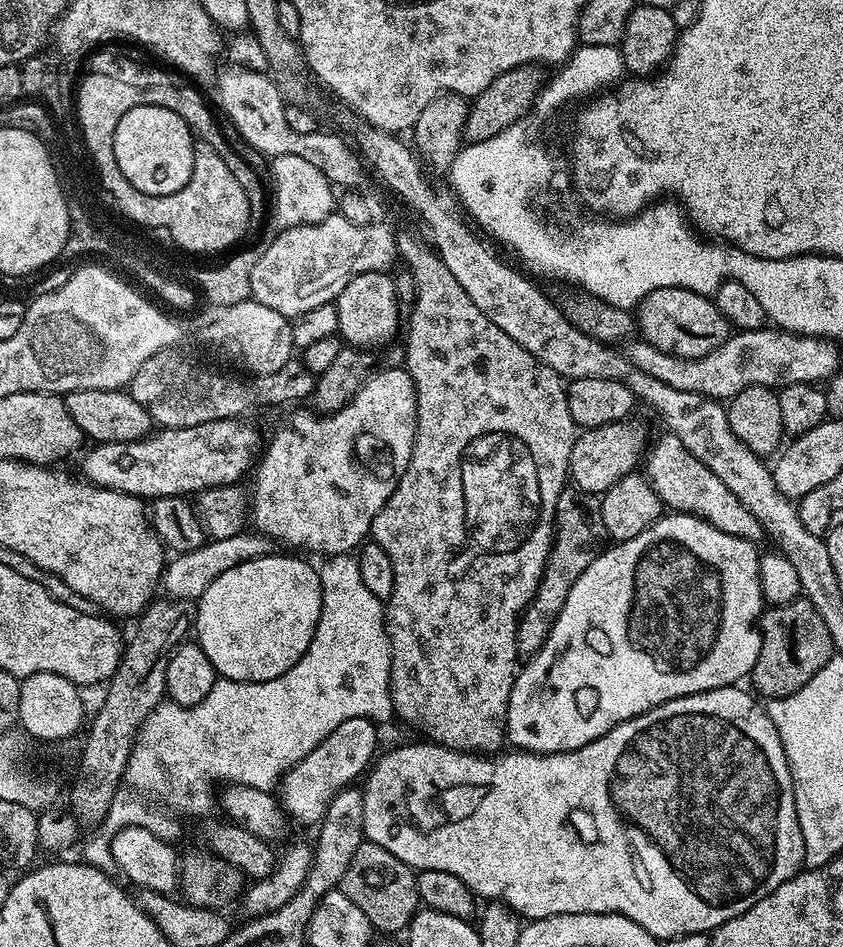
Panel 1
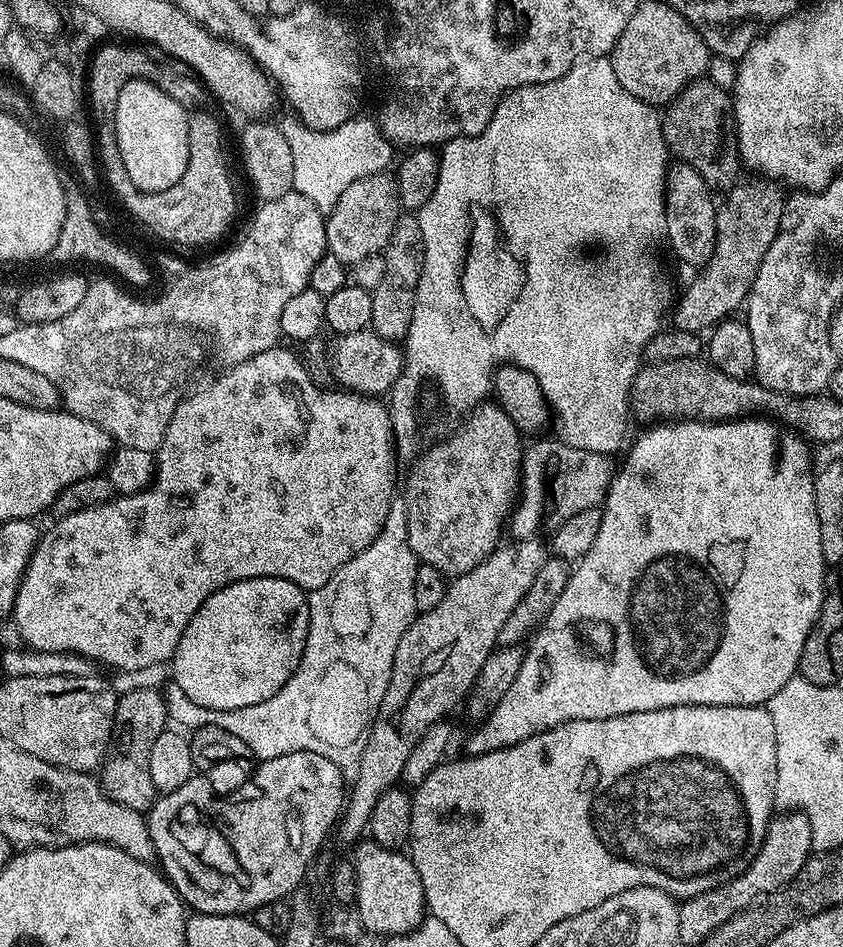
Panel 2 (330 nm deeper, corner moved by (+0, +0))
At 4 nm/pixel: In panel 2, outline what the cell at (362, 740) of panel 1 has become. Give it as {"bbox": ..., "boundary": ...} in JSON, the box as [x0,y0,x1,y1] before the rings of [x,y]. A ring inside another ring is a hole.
{"bbox":[147,752,346,914],"boundary":[[[291,752],[259,761],[255,766],[252,780],[221,800],[212,793],[212,784],[206,777],[193,774],[173,793],[161,795],[147,813],[155,859],[193,913],[248,914],[258,906],[266,906],[266,902],[291,897],[305,883],[310,862],[325,847],[324,839],[342,815],[346,780],[344,784],[341,765],[330,762],[330,758],[313,752]]]}

